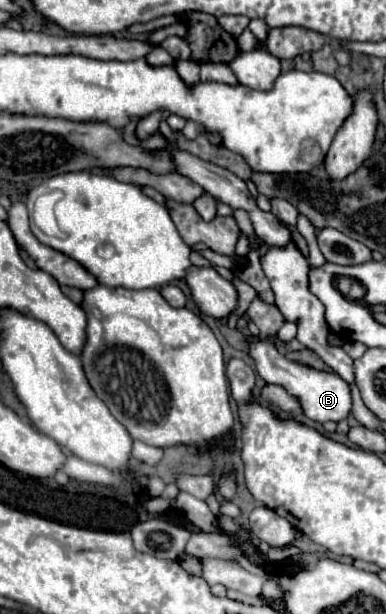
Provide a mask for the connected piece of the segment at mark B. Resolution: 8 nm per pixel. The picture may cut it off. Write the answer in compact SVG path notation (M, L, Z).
M249 335L247 343L249 343L249 357L255 361L255 369L257 369L259 377L267 385L279 385L291 397L297 397L305 417L319 421L319 423L323 423L323 421L337 423L349 415L349 409L351 409L349 385L337 373L325 373L325 371L317 371L313 367L307 367L303 363L295 363L295 361L287 359L285 355L281 355L273 343L263 341L255 335Z

